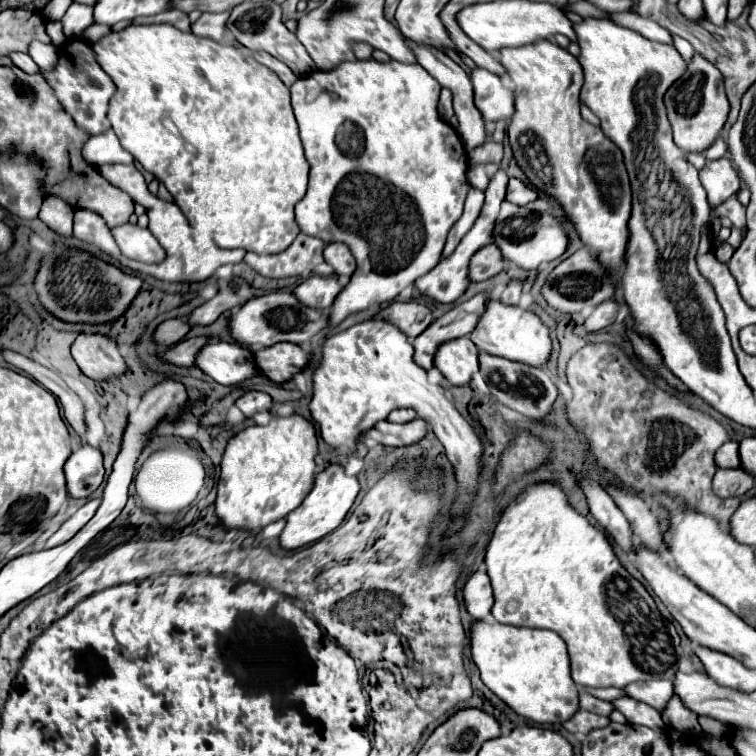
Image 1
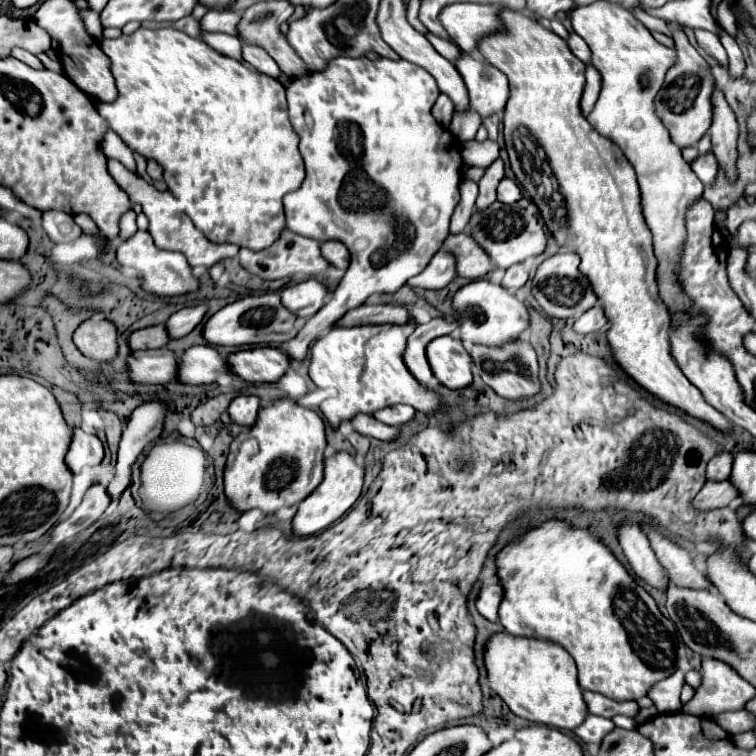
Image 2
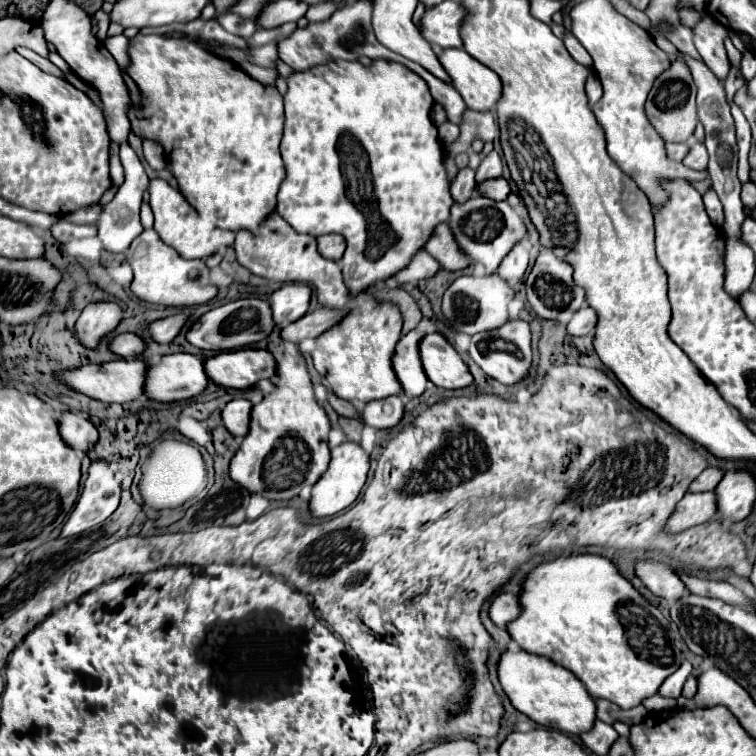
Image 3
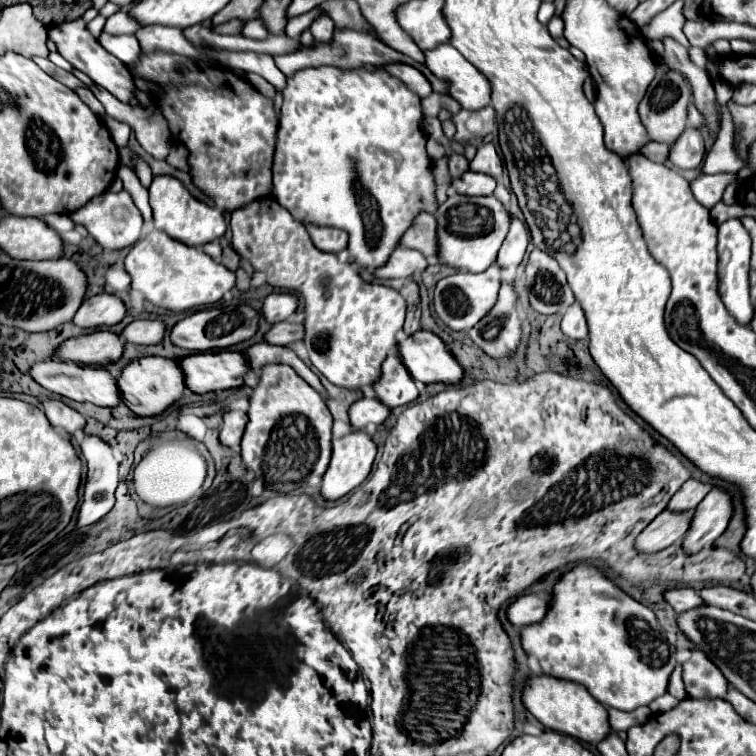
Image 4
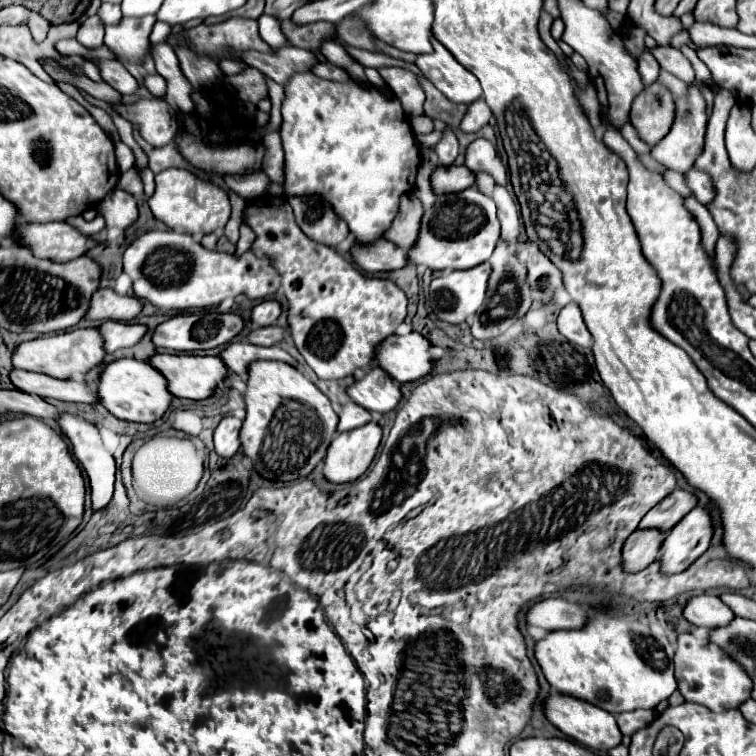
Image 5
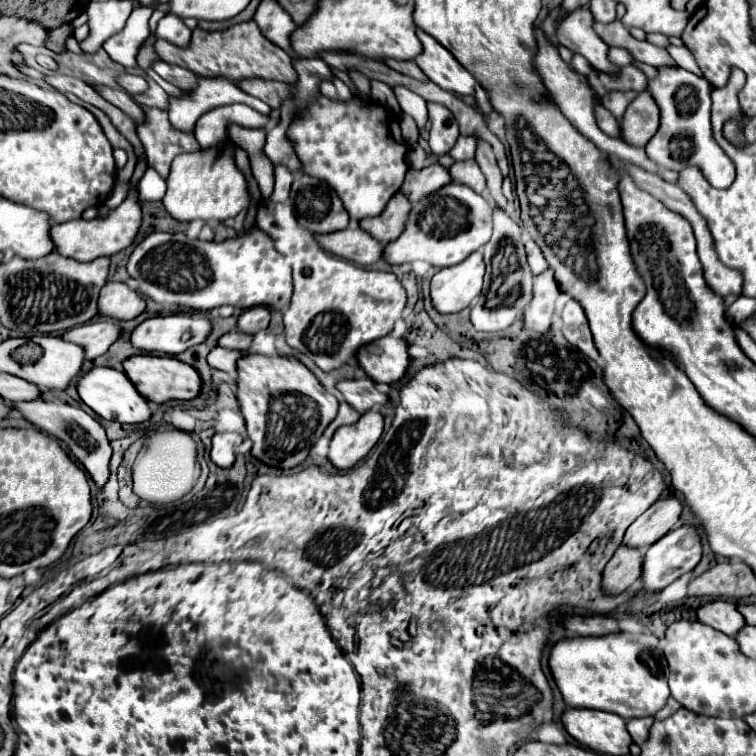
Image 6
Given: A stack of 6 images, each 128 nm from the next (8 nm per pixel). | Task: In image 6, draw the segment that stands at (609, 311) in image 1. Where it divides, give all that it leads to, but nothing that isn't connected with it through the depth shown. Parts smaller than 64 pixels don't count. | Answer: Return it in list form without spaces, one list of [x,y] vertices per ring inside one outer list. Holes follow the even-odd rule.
[[[568,300],[568,304],[562,310],[562,334],[572,346],[580,348],[580,352],[590,356],[592,360],[600,360],[598,350],[592,342],[588,320],[584,316],[582,306],[576,300]]]

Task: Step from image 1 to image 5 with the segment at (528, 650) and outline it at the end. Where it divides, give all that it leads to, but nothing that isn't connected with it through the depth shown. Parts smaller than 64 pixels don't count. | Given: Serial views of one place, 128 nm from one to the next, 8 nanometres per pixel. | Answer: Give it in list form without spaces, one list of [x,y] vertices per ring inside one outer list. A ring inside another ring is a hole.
[[[550,692],[550,696],[542,704],[544,716],[568,738],[592,748],[592,750],[610,750],[622,742],[620,728],[616,724],[616,718],[610,712],[604,712],[602,708],[596,708],[594,704],[588,704],[586,700],[564,696],[558,692]]]

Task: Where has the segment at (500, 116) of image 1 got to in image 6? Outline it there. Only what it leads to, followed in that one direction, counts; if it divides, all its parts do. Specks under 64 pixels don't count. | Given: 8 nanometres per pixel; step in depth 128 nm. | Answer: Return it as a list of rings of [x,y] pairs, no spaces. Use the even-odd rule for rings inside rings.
[[[418,30],[418,38],[424,46],[424,52],[416,56],[416,64],[428,76],[428,80],[452,94],[472,96],[476,88],[474,76],[470,76],[470,72],[432,36]]]

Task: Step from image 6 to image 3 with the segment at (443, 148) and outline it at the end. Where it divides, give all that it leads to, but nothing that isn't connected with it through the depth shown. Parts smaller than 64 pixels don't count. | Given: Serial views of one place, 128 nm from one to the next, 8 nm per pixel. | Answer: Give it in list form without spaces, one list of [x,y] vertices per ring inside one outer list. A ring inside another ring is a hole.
[[[464,168],[458,172],[458,176],[454,178],[452,186],[452,198],[454,202],[464,202],[464,200],[470,200],[474,196],[474,190],[476,190],[476,180],[474,180],[474,172],[470,168]]]

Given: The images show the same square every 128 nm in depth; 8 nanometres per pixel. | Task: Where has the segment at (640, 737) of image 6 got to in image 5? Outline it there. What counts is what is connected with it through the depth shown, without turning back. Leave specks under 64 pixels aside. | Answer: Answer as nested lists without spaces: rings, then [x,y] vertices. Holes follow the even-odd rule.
[[[636,710],[636,712],[624,712],[616,716],[616,722],[622,734],[632,736],[636,730],[648,726],[648,722],[652,722],[654,718],[656,718],[656,710]]]

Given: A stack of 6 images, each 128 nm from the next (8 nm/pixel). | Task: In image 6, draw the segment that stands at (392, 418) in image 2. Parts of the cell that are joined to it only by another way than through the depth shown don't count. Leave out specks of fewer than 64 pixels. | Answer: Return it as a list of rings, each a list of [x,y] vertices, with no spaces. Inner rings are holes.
[[[342,402],[342,404],[340,404],[340,410],[338,410],[338,416],[336,416],[334,422],[326,428],[324,436],[332,438],[332,434],[334,434],[340,426],[344,426],[344,424],[356,424],[356,420],[360,420],[360,414],[358,414],[350,404]]]

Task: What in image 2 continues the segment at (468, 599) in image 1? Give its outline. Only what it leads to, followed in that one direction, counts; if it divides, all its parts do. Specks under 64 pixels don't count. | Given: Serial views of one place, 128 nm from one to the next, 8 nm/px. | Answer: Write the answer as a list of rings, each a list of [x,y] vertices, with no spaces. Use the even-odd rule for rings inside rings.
[[[498,582],[482,584],[476,596],[476,610],[490,622],[498,622],[498,602],[502,600],[502,586]]]

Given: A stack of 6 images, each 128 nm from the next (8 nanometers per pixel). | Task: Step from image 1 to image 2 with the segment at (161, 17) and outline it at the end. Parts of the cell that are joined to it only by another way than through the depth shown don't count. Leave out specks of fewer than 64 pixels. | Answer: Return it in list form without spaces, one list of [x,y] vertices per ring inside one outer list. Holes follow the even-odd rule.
[[[192,16],[182,18],[182,20],[176,20],[176,22],[160,22],[160,24],[166,24],[166,26],[170,26],[170,28],[182,30],[182,32],[186,32],[188,36],[194,36],[194,38],[200,36],[200,24],[198,24],[198,20],[194,20]]]

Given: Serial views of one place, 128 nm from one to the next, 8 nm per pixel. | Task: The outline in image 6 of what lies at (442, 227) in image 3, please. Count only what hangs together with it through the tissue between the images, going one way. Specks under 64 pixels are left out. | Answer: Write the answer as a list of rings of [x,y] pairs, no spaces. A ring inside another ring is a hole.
[[[398,192],[396,196],[390,198],[386,210],[380,216],[362,220],[360,228],[372,232],[372,236],[382,244],[388,244],[396,240],[396,236],[400,236],[400,232],[404,230],[404,216],[408,216],[410,210],[412,210],[412,202]]]

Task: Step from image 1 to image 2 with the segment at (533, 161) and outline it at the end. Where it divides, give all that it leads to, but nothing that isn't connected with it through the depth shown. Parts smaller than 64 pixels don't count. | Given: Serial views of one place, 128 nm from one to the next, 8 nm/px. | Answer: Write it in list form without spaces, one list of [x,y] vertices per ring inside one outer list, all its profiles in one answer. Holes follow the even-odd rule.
[[[508,8],[502,14],[504,14],[502,16],[504,22],[508,24],[506,32],[482,38],[480,52],[494,68],[504,72],[510,80],[510,100],[506,104],[506,114],[504,114],[504,140],[510,156],[510,166],[518,182],[532,196],[534,204],[540,208],[542,218],[546,220],[546,226],[550,228],[554,240],[560,246],[570,248],[582,258],[580,272],[590,280],[600,304],[604,306],[606,318],[612,324],[608,330],[608,342],[612,346],[612,354],[616,362],[640,386],[644,386],[662,402],[668,402],[688,412],[690,416],[706,420],[718,430],[730,432],[732,424],[704,400],[702,392],[694,384],[690,384],[690,380],[682,374],[682,370],[678,368],[678,364],[670,354],[670,342],[668,342],[670,314],[658,296],[652,234],[642,216],[640,190],[636,184],[634,168],[628,164],[626,156],[616,150],[612,140],[598,134],[580,112],[580,96],[586,84],[584,78],[586,64],[570,52],[568,44],[560,36],[556,36],[554,32],[550,32],[530,16],[512,12]],[[524,128],[532,132],[532,142],[536,144],[536,152],[544,148],[544,156],[548,156],[548,160],[540,158],[540,170],[530,168],[530,172],[524,172],[524,140],[520,140],[520,132],[524,132]],[[556,182],[558,182],[558,192],[562,194],[564,214],[556,214]]]

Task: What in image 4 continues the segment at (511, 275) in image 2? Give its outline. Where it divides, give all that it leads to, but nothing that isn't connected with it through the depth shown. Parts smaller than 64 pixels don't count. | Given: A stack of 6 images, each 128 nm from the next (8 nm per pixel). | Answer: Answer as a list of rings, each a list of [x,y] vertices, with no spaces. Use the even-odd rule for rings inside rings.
[[[512,216],[512,224],[510,224],[510,232],[498,252],[498,260],[496,264],[500,268],[510,268],[510,266],[518,266],[526,254],[528,248],[528,230],[524,228],[524,224]]]

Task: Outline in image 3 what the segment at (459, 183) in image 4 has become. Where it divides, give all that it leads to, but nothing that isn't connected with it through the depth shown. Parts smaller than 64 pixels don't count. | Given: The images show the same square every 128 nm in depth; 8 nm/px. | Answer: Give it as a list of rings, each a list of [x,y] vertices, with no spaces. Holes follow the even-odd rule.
[[[504,178],[486,180],[476,186],[476,192],[482,196],[488,196],[492,200],[506,200],[508,198],[508,182]]]

